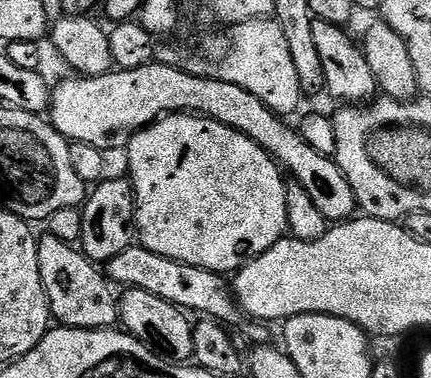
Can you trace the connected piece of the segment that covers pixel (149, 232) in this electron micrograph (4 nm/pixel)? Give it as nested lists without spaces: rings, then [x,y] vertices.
[[[173,113],[160,117],[154,125],[139,130],[125,148],[129,157],[129,180],[135,192],[137,241],[142,248],[153,251],[157,255],[165,255],[165,259],[173,259],[186,265],[208,269],[220,275],[231,275],[253,259],[260,257],[265,251],[269,251],[269,247],[273,247],[278,241],[283,240],[288,232],[287,212],[285,211],[287,181],[280,166],[266,149],[253,143],[253,139],[249,139],[243,133],[238,133],[233,127],[225,127],[225,123],[217,123],[211,117],[201,117],[193,113]]]

